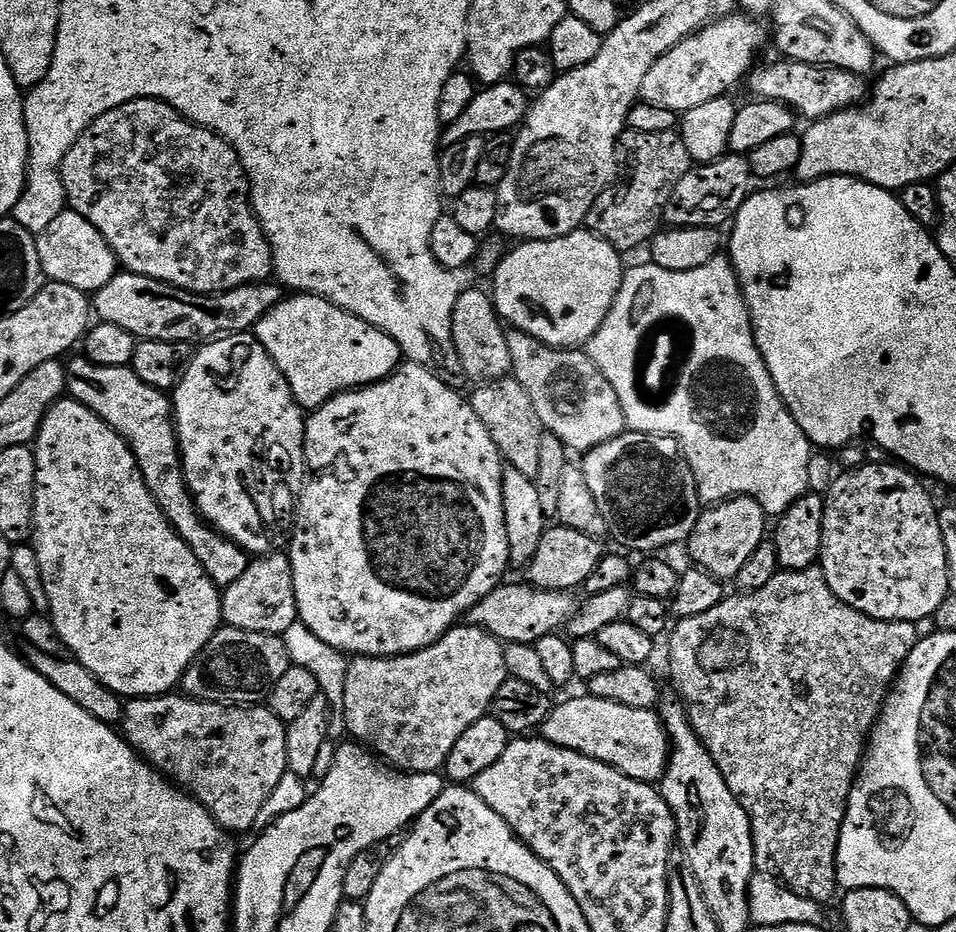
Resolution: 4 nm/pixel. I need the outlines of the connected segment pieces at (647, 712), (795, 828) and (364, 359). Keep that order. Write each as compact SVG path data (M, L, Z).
M581 694L573 700L566 701L565 704L557 703L546 718L546 722L540 725L538 732L543 739L550 741L554 746L562 746L566 750L586 754L586 758L594 758L598 762L617 768L622 774L641 780L644 784L655 785L663 781L664 772L668 769L670 755L668 730L664 726L663 719L651 708L622 706L606 698Z
M819 566L803 568L797 572L782 570L777 576L770 578L770 582L766 582L766 586L762 586L760 590L735 595L729 595L721 604L714 606L714 610L706 610L706 614L694 614L694 618L680 620L677 628L671 629L667 637L668 668L672 671L672 680L676 683L677 690L680 691L679 699L686 705L692 728L714 758L722 778L726 778L730 790L750 818L757 869L779 880L792 892L824 906L827 905L827 900L835 898L836 892L838 896L836 855L850 790L864 759L872 727L876 725L880 710L900 674L900 668L914 650L918 639L916 625L911 620L879 620L859 612L854 606L837 598L826 582L823 568Z
M296 294L291 297L281 299L279 304L275 304L268 313L256 324L254 335L257 340L262 342L264 349L270 354L270 358L278 366L278 370L282 370L282 374L286 378L286 382L290 386L290 390L294 394L294 398L300 404L300 407L305 410L315 410L324 405L328 400L333 400L334 397L342 392L350 392L354 388L365 388L368 384L377 384L380 380L384 380L387 376L392 375L402 363L402 353L398 342L394 342L394 338L390 338L382 330L378 330L372 324L367 324L362 318L358 318L354 314L350 314L346 310L342 310L338 306L334 306L328 300L324 300L321 296L309 296L307 294Z

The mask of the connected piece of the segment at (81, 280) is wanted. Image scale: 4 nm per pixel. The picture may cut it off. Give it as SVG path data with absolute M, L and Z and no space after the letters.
M65 210L39 237L40 261L45 277L53 284L69 284L78 290L94 294L118 271L118 261L102 234L82 214Z

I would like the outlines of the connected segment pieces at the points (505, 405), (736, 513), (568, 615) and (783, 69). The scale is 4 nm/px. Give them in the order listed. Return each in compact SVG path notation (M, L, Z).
M515 378L489 380L477 388L480 389L470 396L472 409L500 448L501 457L514 470L522 470L522 474L534 478L538 474L538 461L546 433L544 423L538 418L538 410L534 410L534 402L530 402L530 394L526 394Z
M734 496L730 500L721 500L705 507L692 535L686 541L686 549L692 555L691 563L720 580L735 581L738 570L746 566L750 554L754 554L754 550L758 550L766 538L767 532L764 531L767 530L768 523L768 513L752 496Z
M501 583L493 592L486 594L473 608L468 610L466 617L469 625L484 628L491 636L497 636L505 645L530 644L535 646L547 636L559 633L572 618L578 607L573 593L538 588L531 583Z
M776 58L773 64L762 64L753 67L747 77L746 84L752 87L751 95L761 100L777 100L801 117L808 116L809 121L820 120L844 108L855 108L866 96L865 77L857 72L826 68L822 64L803 64L787 58Z

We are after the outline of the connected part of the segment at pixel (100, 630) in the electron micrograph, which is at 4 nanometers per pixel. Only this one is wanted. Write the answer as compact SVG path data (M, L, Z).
M61 398L56 401L56 405L52 407L46 414L46 418L42 422L40 432L34 441L34 451L36 454L36 497L34 498L34 530L32 532L31 543L38 554L38 566L42 566L42 582L46 586L46 598L48 599L48 612L52 617L54 626L58 630L58 634L62 634L62 642L66 642L69 653L82 666L86 666L86 670L90 670L90 674L94 674L101 682L103 682L111 692L115 692L121 698L139 698L141 696L163 696L171 693L172 688L181 683L186 674L188 667L194 662L194 658L198 658L202 654L202 650L210 642L210 638L214 638L214 634L220 631L224 615L222 614L222 602L220 601L222 592L216 587L216 583L206 574L206 570L202 570L202 562L198 562L198 558L194 558L194 550L190 550L190 546L186 546L177 532L172 529L172 523L164 516L164 511L158 506L156 499L152 497L152 491L146 486L144 476L140 472L138 462L134 458L134 454L128 449L128 443L117 434L110 425L102 418L98 418L98 414L94 414L84 404L71 398Z

